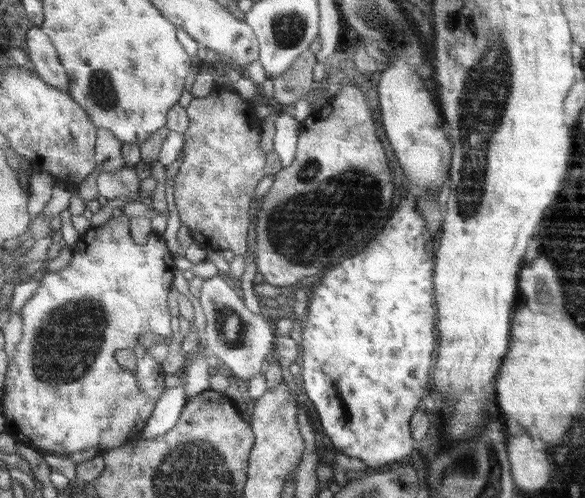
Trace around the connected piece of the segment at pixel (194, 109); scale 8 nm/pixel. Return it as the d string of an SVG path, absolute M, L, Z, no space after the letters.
M217 84L214 91L206 97L194 97L186 108L192 123L186 132L185 158L175 179L175 202L181 222L187 225L195 240L207 250L232 250L236 254L246 255L250 251L251 206L257 194L259 184L265 180L267 151L261 148L262 119L259 118L256 105L245 100L234 88Z

